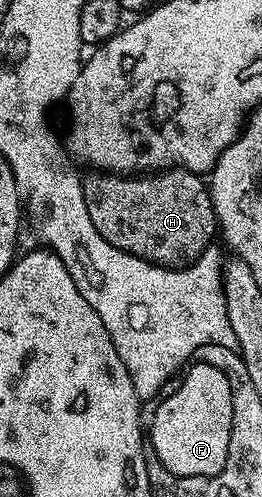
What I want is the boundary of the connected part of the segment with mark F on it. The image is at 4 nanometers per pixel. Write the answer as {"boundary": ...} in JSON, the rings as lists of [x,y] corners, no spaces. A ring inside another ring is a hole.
{"boundary":[[[210,360],[202,362],[190,362],[196,366],[202,366],[202,378],[198,378],[198,412],[196,420],[186,430],[186,436],[164,436],[164,440],[156,438],[156,432],[148,432],[149,453],[160,456],[160,472],[164,476],[170,474],[212,474],[224,466],[224,456],[226,456],[226,444],[230,442],[230,432],[234,432],[234,410],[236,410],[236,386],[228,374],[228,370],[212,364]]]}

